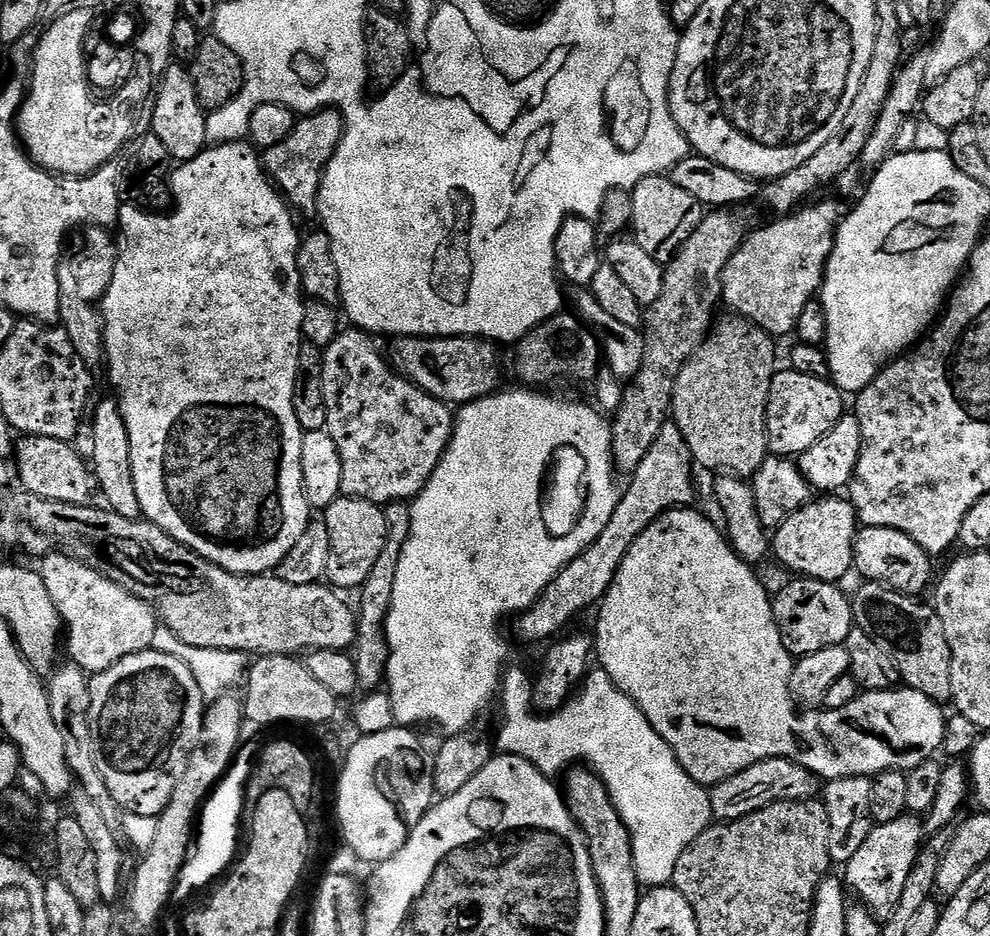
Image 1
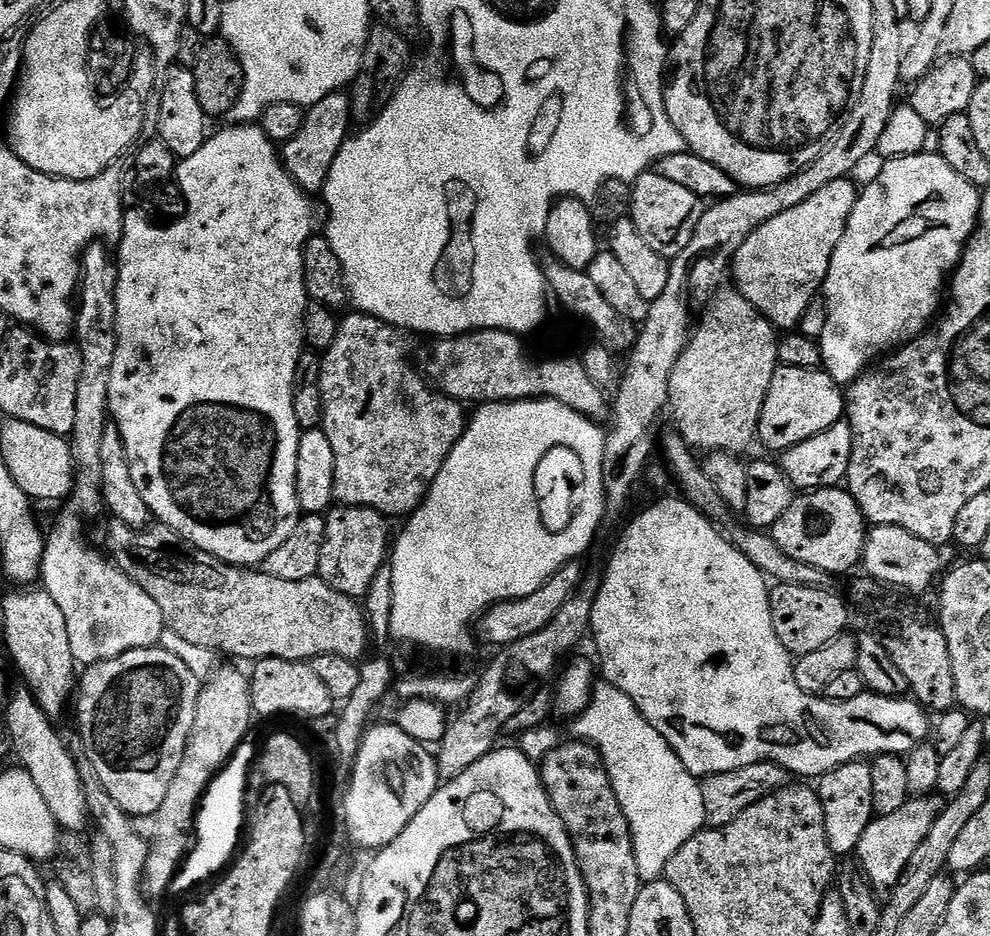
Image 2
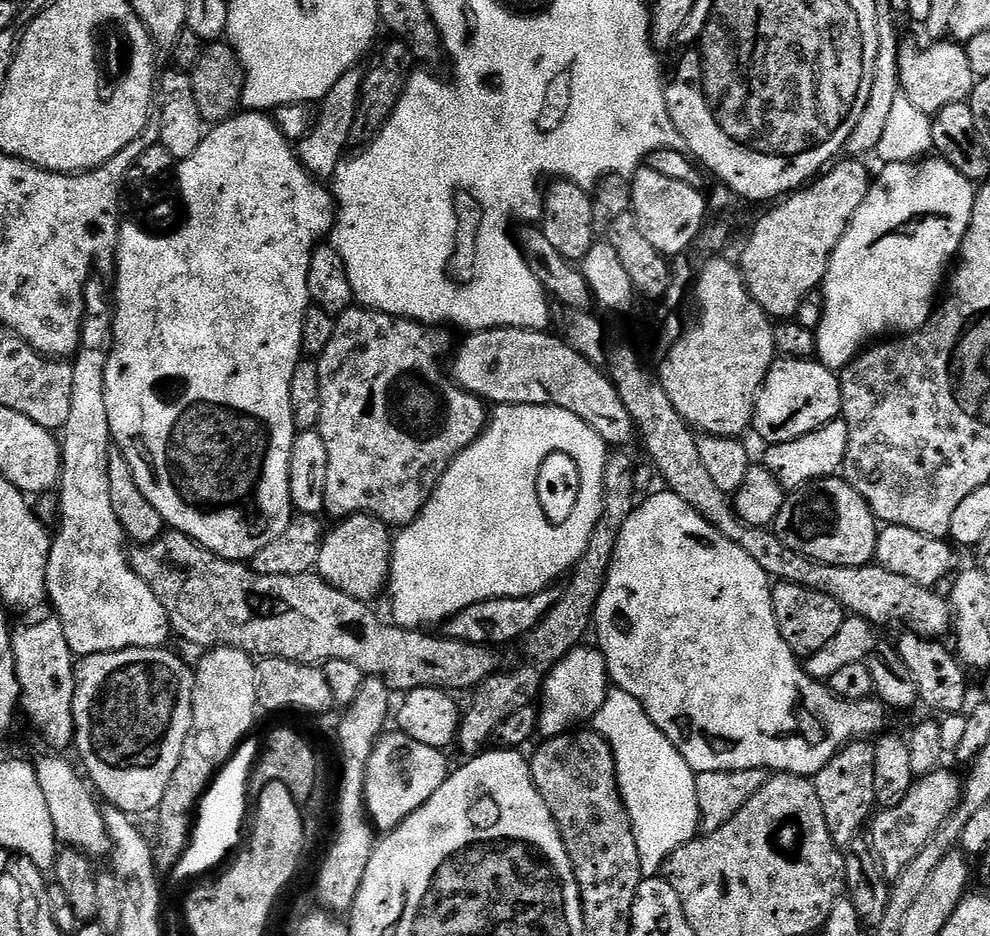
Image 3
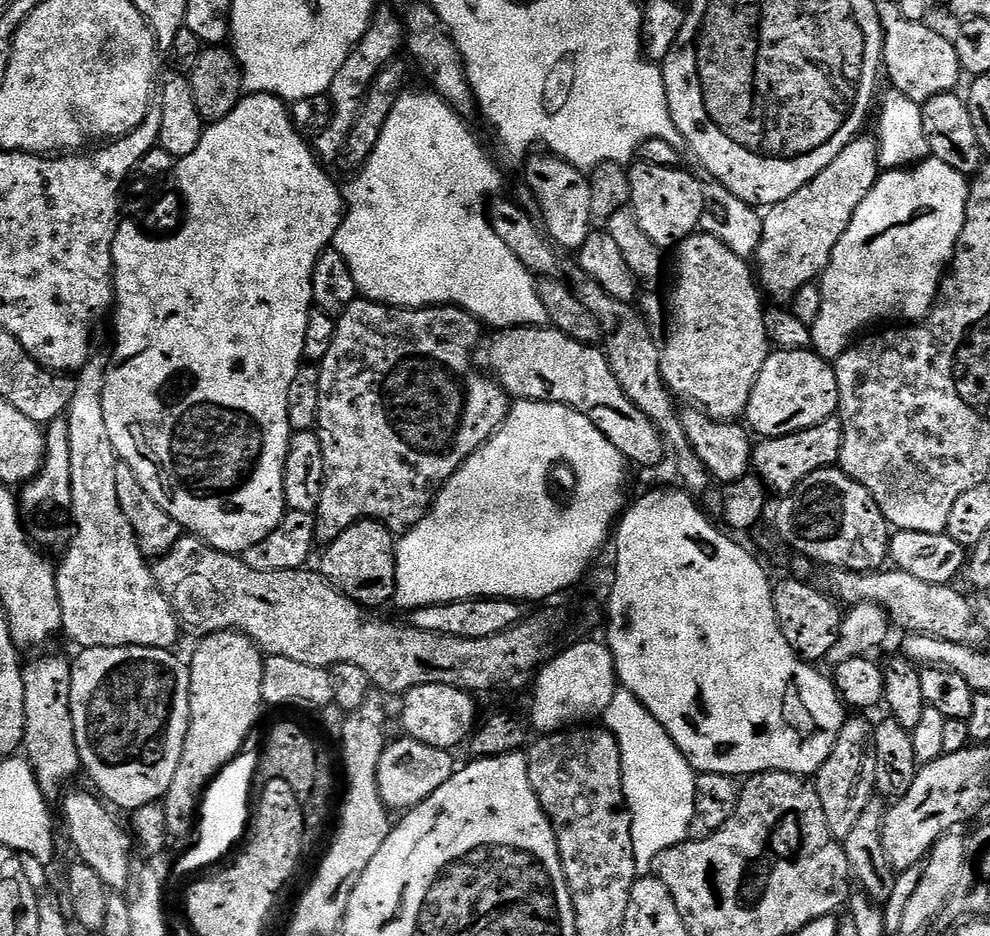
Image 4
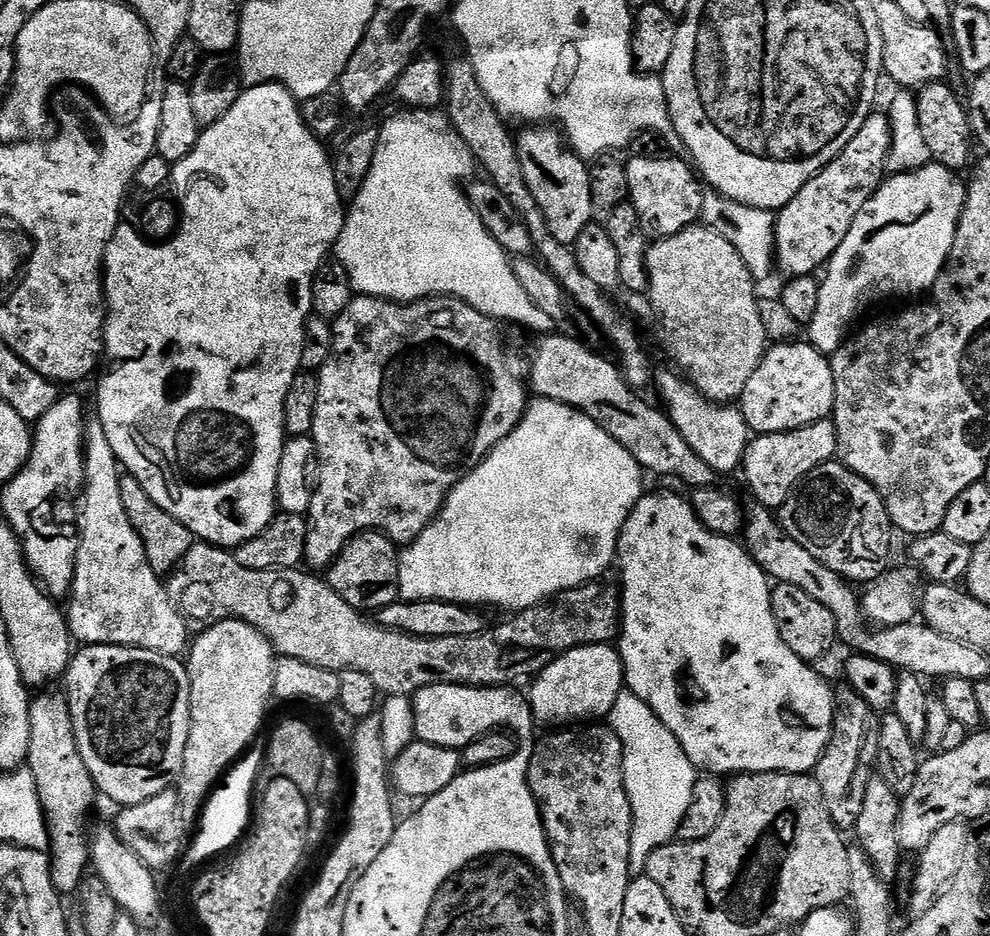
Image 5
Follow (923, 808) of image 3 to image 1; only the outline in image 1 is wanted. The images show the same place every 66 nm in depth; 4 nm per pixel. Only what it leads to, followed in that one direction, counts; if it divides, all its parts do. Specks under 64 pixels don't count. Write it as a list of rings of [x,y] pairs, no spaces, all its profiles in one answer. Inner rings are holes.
[[[912,814],[894,818],[894,822],[876,824],[866,842],[862,842],[862,847],[855,852],[854,858],[843,865],[842,879],[847,891],[856,892],[855,899],[870,909],[877,920],[888,920],[894,906],[898,906],[898,898],[902,898],[906,878],[910,878],[910,870],[925,836],[923,823]]]

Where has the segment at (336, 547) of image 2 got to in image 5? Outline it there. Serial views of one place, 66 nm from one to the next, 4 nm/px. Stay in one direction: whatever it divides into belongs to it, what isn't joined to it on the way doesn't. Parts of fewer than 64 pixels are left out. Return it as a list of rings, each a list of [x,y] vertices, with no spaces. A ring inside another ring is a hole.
[[[360,532],[350,538],[336,561],[326,569],[326,579],[342,602],[365,614],[378,613],[401,599],[400,554],[401,549],[389,536],[381,532]]]

